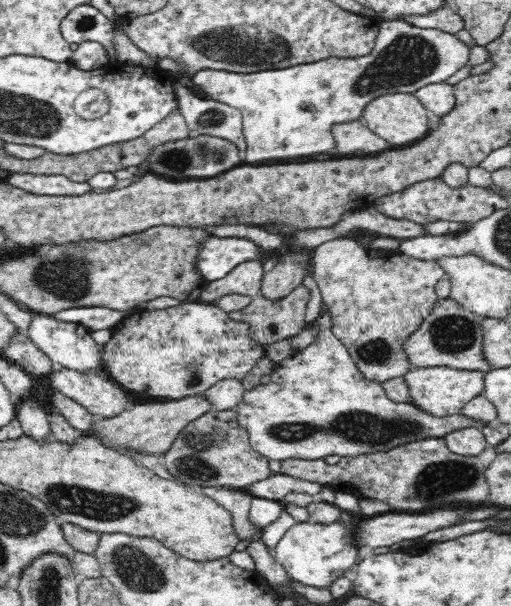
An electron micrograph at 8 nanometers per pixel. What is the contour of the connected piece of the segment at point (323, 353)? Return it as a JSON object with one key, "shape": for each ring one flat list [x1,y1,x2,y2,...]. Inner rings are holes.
{"shape":[[331,329,321,330,313,343,276,364,270,376,268,384,245,391,234,409,240,413,238,421,248,430,252,448,272,460,388,452,424,438,442,438,453,430,488,425,461,414,438,417,414,403,392,401,380,383,364,377,348,347]]}

